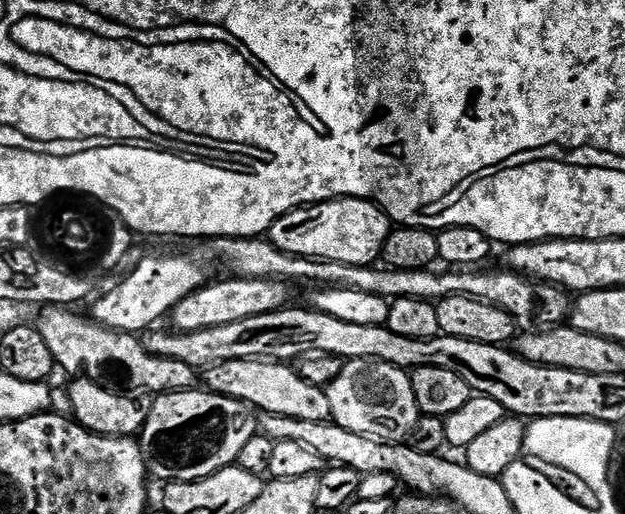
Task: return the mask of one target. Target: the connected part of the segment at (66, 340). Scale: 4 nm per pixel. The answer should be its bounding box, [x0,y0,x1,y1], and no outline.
[38,304,198,396]

